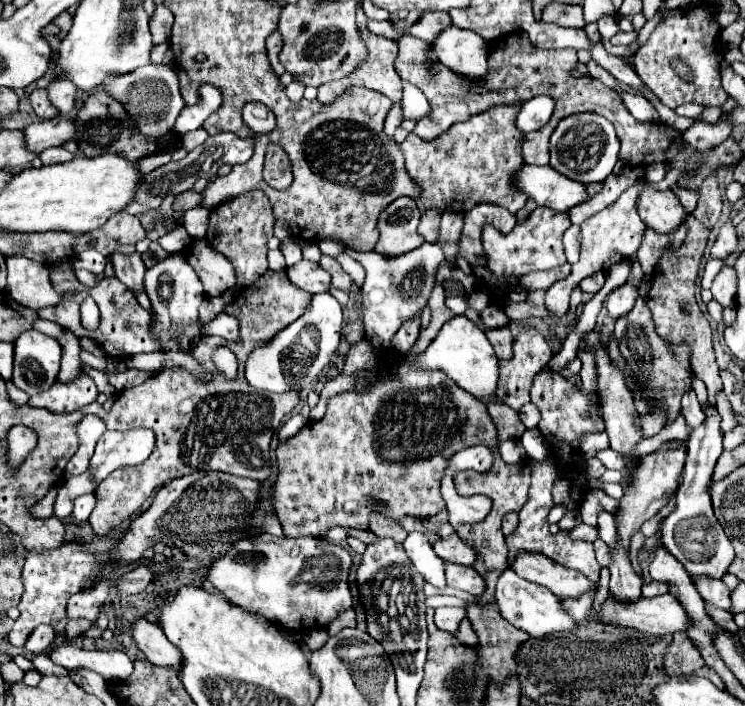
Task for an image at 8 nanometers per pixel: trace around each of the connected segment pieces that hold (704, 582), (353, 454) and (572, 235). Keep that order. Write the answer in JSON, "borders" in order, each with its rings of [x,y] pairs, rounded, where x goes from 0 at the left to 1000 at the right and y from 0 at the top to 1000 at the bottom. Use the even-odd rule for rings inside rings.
{"borders":[[[[941,814],[941,817],[930,817],[933,820],[933,829],[936,829],[936,837],[941,840],[941,846],[949,851],[949,854],[957,854],[968,863],[979,863],[979,834],[970,823],[965,820],[954,820],[949,814]]],[[[589,401],[584,404],[581,415],[579,415],[579,455],[576,460],[565,469],[562,480],[557,483],[557,489],[546,497],[546,500],[533,500],[528,494],[511,494],[509,497],[509,511],[506,511],[506,523],[503,525],[479,525],[477,534],[490,534],[495,537],[498,542],[493,545],[493,551],[487,557],[479,557],[479,554],[463,554],[447,565],[442,565],[442,574],[439,574],[439,585],[431,596],[417,596],[412,599],[399,616],[383,622],[383,625],[374,625],[374,633],[372,633],[372,656],[374,656],[374,676],[372,676],[372,684],[369,684],[369,704],[366,704],[366,715],[372,721],[372,732],[380,744],[380,755],[385,761],[407,761],[407,758],[415,758],[415,761],[436,761],[436,755],[444,749],[444,746],[474,746],[474,749],[490,749],[490,741],[495,738],[495,729],[501,727],[501,721],[511,729],[517,729],[519,735],[528,735],[528,738],[536,738],[541,732],[560,732],[560,735],[573,735],[573,732],[581,732],[587,729],[589,724],[597,721],[597,710],[592,704],[592,678],[597,673],[597,664],[600,664],[600,656],[603,656],[603,647],[611,644],[613,639],[624,636],[624,633],[635,633],[635,630],[654,630],[654,633],[664,633],[659,636],[662,644],[664,644],[664,656],[662,661],[672,661],[678,653],[670,647],[670,636],[667,636],[667,627],[670,625],[678,625],[678,622],[694,622],[706,609],[706,605],[697,592],[694,582],[686,579],[686,576],[678,572],[663,572],[656,569],[652,572],[646,571],[643,565],[635,565],[635,559],[630,559],[627,554],[619,554],[619,548],[613,548],[613,542],[608,542],[608,537],[603,537],[595,525],[579,525],[579,523],[557,523],[552,517],[552,503],[554,500],[565,500],[573,494],[573,489],[584,480],[584,475],[589,472],[589,466],[595,463],[597,455],[608,452],[608,441],[603,441],[597,435],[599,416],[597,407]],[[498,707],[503,707],[511,712],[511,715],[498,715]]],[[[766,319],[758,333],[756,333],[756,344],[758,344],[758,358],[761,358],[761,373],[769,375],[777,367],[777,350],[780,350],[780,330],[774,319]]]]}

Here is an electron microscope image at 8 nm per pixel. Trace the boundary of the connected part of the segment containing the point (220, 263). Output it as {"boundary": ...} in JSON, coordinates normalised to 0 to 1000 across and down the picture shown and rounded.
{"boundary":[[[259,344],[256,353],[251,370],[267,390],[278,418],[299,418],[315,407],[315,381],[302,361],[289,356],[281,344]]]}

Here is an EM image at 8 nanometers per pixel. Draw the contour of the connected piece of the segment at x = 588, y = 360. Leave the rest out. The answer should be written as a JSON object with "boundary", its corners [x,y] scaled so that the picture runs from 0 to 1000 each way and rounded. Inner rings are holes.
{"boundary":[[[780,503],[780,525],[777,525],[777,534],[780,534],[780,542],[783,542],[783,554],[788,559],[793,559],[793,565],[799,565],[796,559],[796,537],[799,537],[799,525],[796,525],[796,503]]]}

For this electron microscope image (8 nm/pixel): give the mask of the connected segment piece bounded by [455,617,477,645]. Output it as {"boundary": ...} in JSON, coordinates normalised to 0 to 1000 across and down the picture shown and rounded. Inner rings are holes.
{"boundary":[[[627,874],[619,880],[619,885],[616,885],[611,902],[613,902],[621,914],[638,914],[638,905],[640,905],[640,902],[638,902],[638,897],[632,894],[632,882],[630,882]]]}

